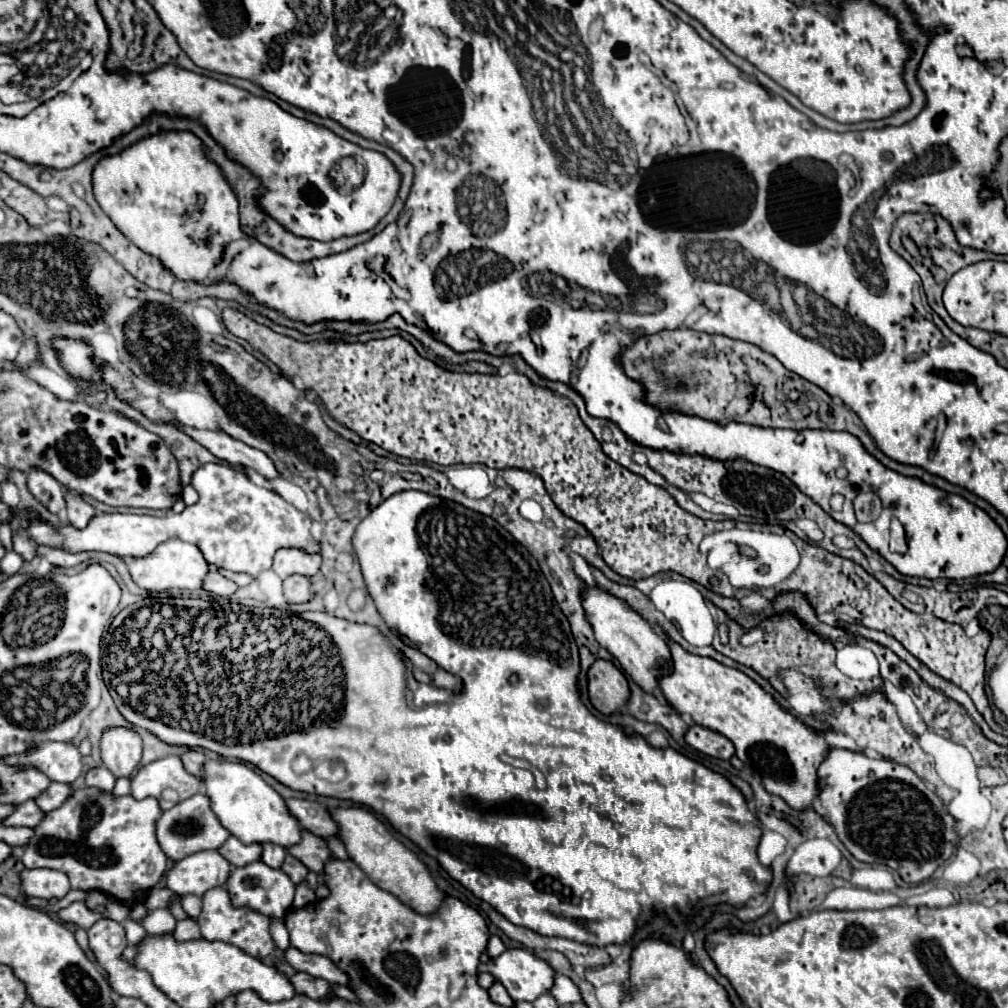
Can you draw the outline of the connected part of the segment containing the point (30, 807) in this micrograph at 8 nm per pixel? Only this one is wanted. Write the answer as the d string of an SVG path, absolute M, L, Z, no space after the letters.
M28 801L28 803L20 803L18 809L4 823L16 827L36 827L42 823L42 819L44 819L44 811L40 811L40 807L36 807L34 801Z

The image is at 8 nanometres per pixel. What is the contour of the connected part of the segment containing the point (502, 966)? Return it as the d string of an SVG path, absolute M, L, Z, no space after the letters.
M508 949L500 957L480 963L478 972L492 973L518 1001L536 1001L542 993L548 993L554 985L554 971L526 949Z

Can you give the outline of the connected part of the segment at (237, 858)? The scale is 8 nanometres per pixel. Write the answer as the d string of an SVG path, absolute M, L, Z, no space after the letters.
M230 837L220 849L218 853L228 859L234 867L246 867L248 863L254 863L254 861L260 861L260 855L262 855L262 847L258 843L254 845L244 845L240 843L236 837Z

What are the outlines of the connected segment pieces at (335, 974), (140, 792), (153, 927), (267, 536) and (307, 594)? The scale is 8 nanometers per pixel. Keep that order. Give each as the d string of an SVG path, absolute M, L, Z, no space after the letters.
M290 947L286 951L286 959L294 969L310 973L312 977L322 977L322 979L326 979L330 983L336 983L336 985L348 985L348 973L340 971L324 955L306 955L306 953L300 953L298 949Z
M164 757L158 761L140 767L136 777L132 777L132 797L146 799L156 797L162 809L170 809L176 801L166 799L166 791L176 793L176 801L184 801L202 791L202 781L188 771L180 763L180 757Z
M152 909L142 919L142 925L148 935L170 935L176 929L176 919L168 909Z
M206 463L192 473L190 485L198 491L200 499L182 513L172 513L170 517L102 513L82 531L72 525L54 529L50 523L32 523L28 535L38 545L64 547L76 553L102 551L136 559L152 555L160 543L176 537L196 545L208 563L236 573L248 573L252 577L258 577L272 567L272 559L280 547L296 547L308 551L308 555L320 551L320 541L310 535L312 519L284 501L276 491L254 485L242 471L222 463Z
M290 575L284 581L284 597L288 603L308 603L314 597L310 579L304 575Z

